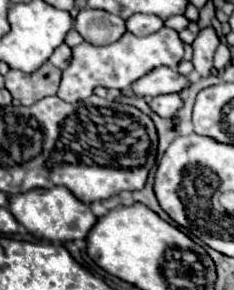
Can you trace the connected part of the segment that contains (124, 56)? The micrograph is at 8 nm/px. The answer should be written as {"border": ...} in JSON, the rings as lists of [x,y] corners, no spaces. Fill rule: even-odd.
{"border":[[[163,27],[159,33],[153,33],[149,37],[135,37],[133,33],[125,33],[119,41],[105,45],[105,47],[95,47],[91,43],[81,43],[73,47],[73,59],[71,65],[63,71],[61,87],[59,87],[59,97],[63,101],[79,101],[83,97],[93,95],[93,89],[97,85],[101,87],[111,87],[111,89],[127,89],[131,83],[135,83],[139,77],[147,75],[155,67],[171,67],[177,69],[177,63],[183,59],[183,43],[177,35],[177,31]]]}

